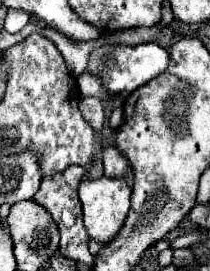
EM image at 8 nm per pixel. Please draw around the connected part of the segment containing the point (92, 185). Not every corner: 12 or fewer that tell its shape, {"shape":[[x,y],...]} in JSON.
{"shape":[[84,178],[78,194],[90,238],[108,244],[130,210],[124,178]]}

